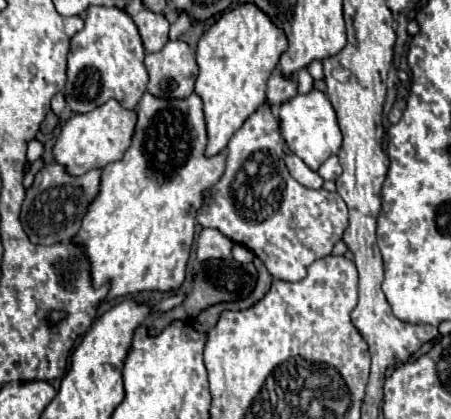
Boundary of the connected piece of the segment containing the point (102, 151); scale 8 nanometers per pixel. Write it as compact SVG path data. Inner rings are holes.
M110 99L102 107L96 107L90 113L72 115L70 121L62 127L62 133L52 147L54 163L64 165L68 175L80 177L92 169L100 169L108 163L120 161L120 157L124 155L124 151L130 145L134 125L136 125L136 113L124 109L114 99Z

